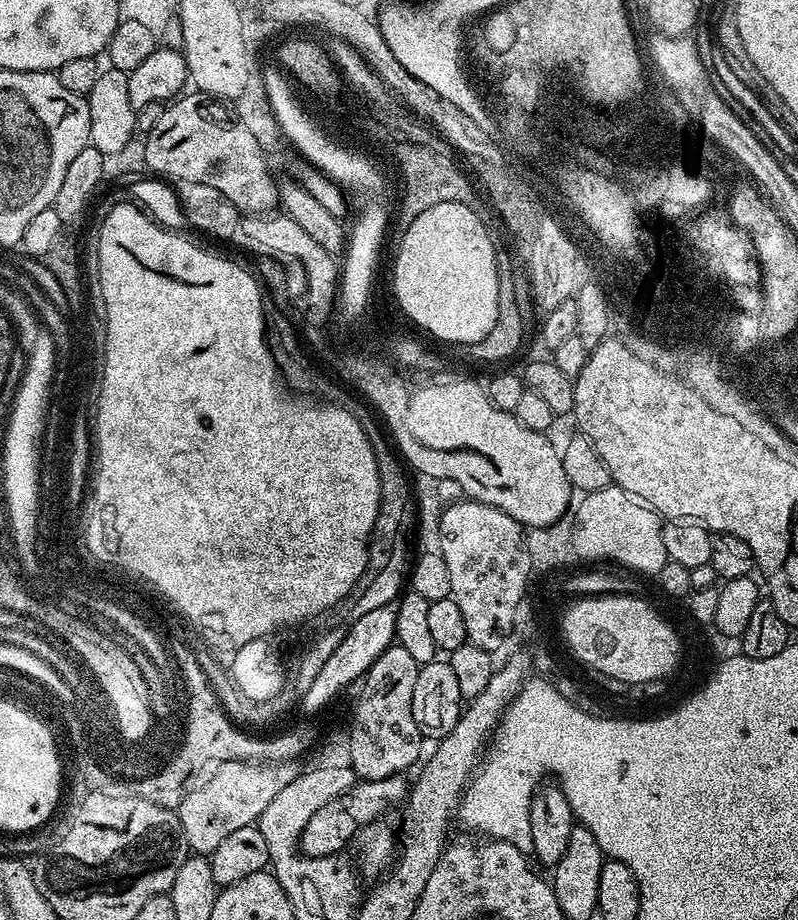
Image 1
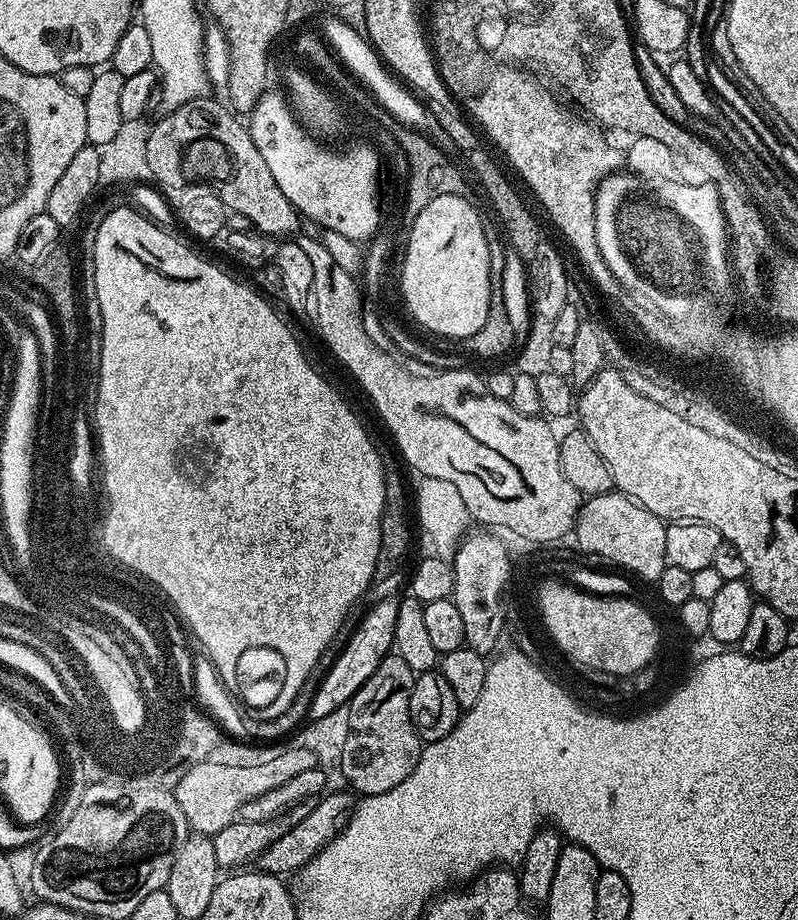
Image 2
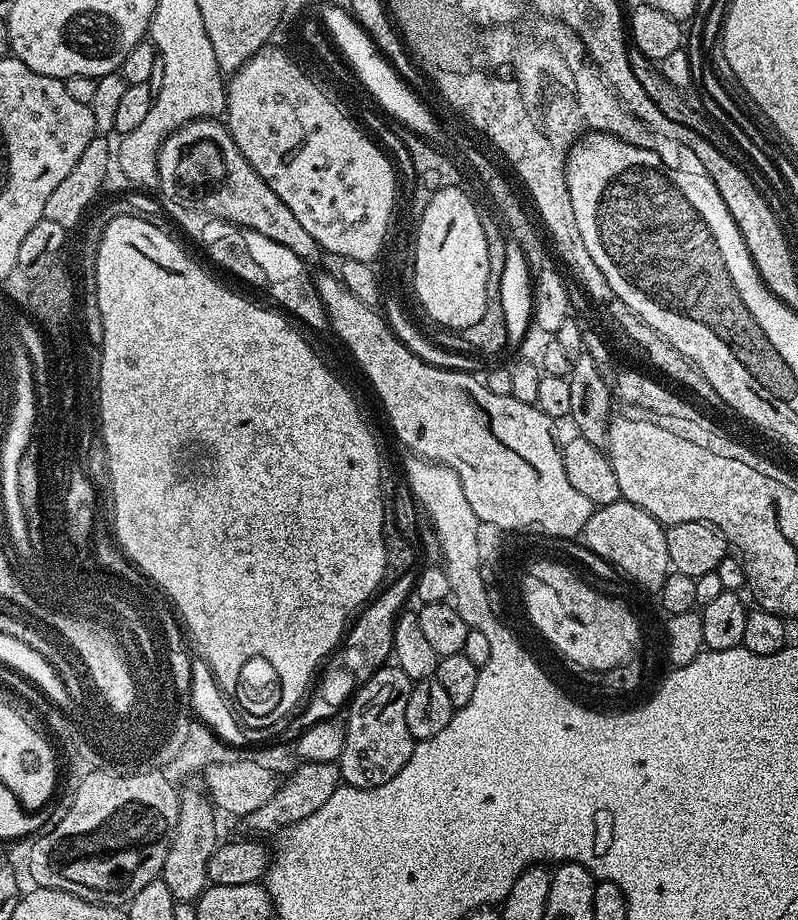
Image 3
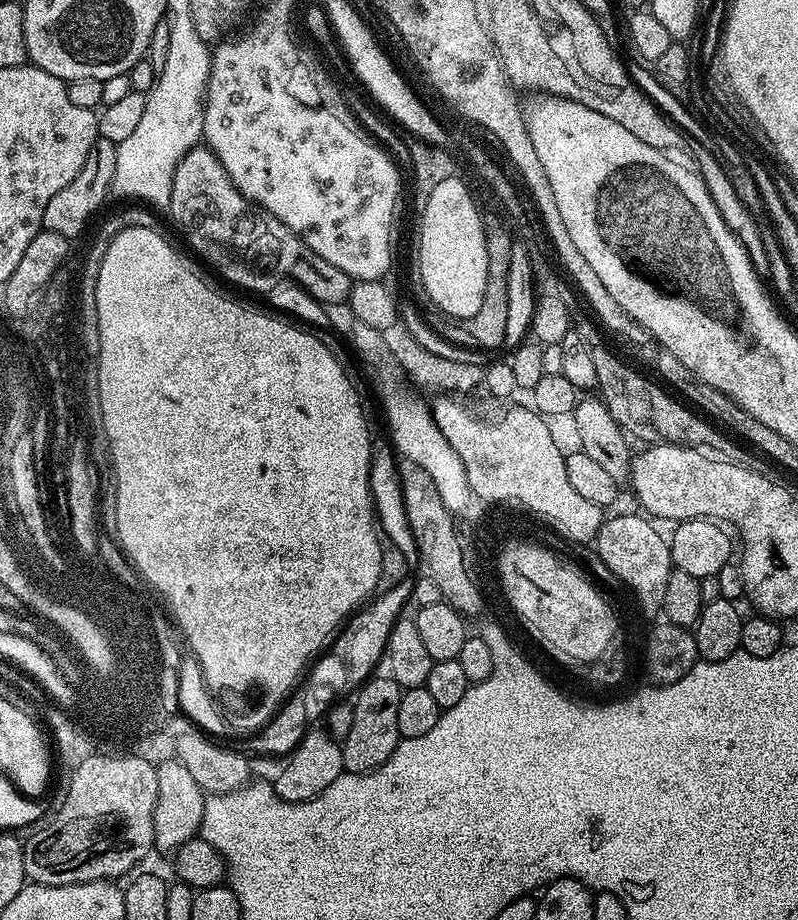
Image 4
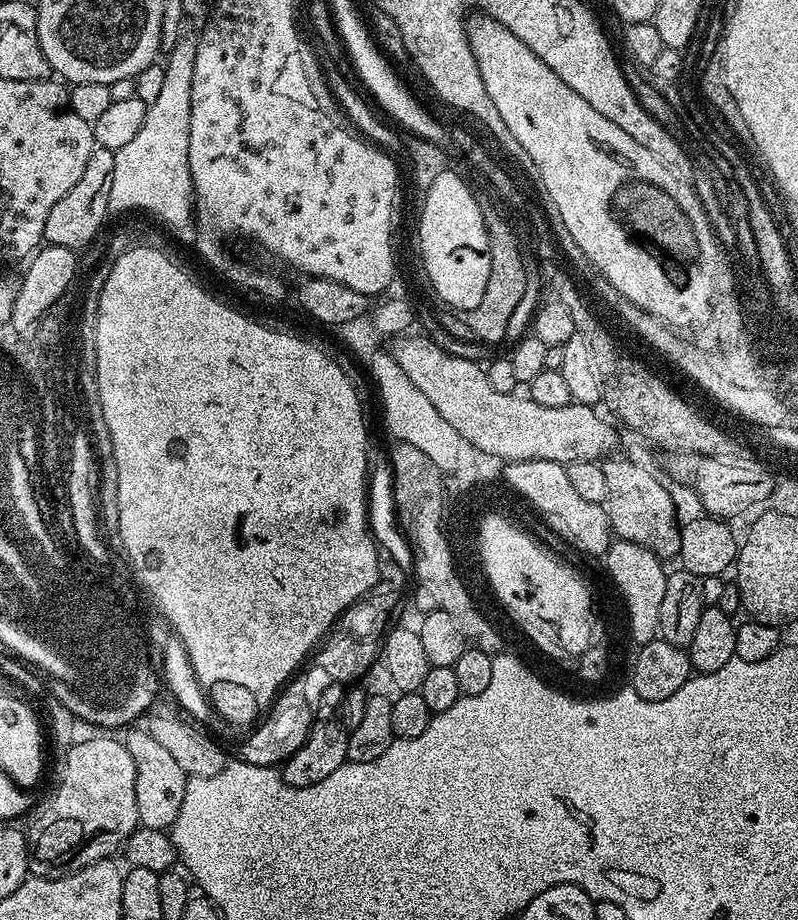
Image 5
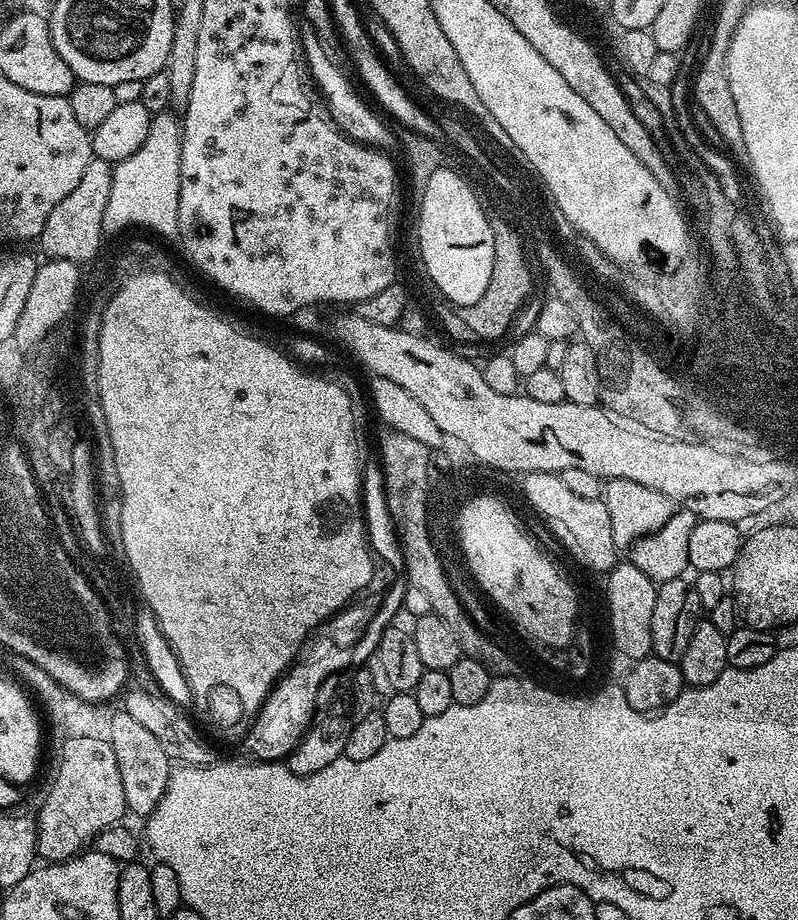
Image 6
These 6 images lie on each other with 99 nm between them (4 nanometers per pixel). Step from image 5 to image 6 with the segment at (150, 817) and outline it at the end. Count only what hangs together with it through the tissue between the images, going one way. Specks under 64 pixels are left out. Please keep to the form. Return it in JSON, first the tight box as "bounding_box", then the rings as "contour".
{"bounding_box":[108,711,173,818],"contour":[[[113,711],[111,717],[108,741],[112,743],[114,758],[118,758],[118,770],[122,770],[122,790],[126,794],[128,812],[131,815],[147,818],[158,806],[162,794],[166,794],[173,765],[168,759],[166,750],[158,746],[158,738],[154,738],[154,734],[150,734],[150,730],[146,730],[146,726],[141,726],[135,718],[130,718],[128,712]]]}

